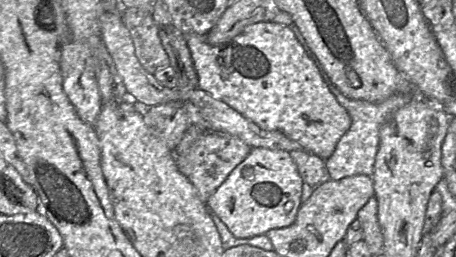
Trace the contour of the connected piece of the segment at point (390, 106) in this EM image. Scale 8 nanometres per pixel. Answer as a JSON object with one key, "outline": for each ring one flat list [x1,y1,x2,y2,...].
{"outline":[[293,22,289,25,289,27,295,34,299,43,304,45,309,55,313,58,314,63,316,64,321,76,325,80,328,89,336,97,339,104,347,110,351,118,351,126,349,130,341,137,332,155,325,160,330,179,340,180,353,175,367,175,372,177,374,172,375,157,379,148,380,127,394,111,407,104,412,97,408,95,394,94,380,103,370,103,364,100,354,100,345,97,332,84,316,55,307,45,298,27]]}

